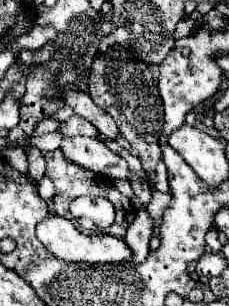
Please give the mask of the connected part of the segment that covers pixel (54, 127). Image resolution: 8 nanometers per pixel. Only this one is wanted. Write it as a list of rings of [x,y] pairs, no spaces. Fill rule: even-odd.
[[[44,119],[44,121],[40,121],[40,125],[34,129],[34,137],[40,137],[40,135],[46,135],[46,133],[50,133],[50,131],[58,131],[62,127],[62,121],[58,121],[58,119]]]

